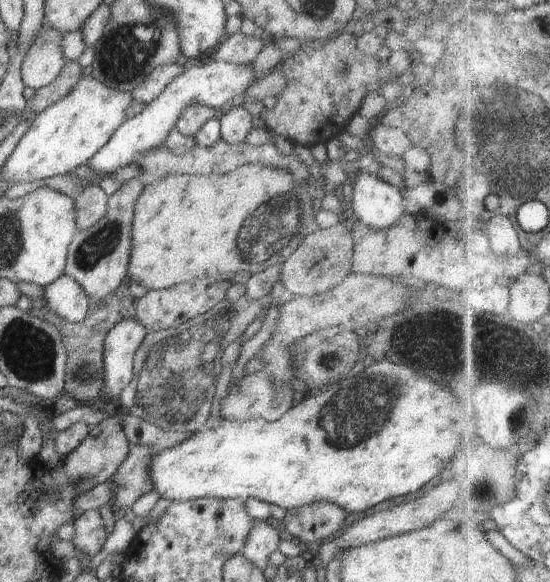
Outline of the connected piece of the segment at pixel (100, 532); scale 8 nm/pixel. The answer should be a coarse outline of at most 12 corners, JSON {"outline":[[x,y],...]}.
{"outline":[[99,510],[81,513],[73,522],[73,544],[98,560],[107,540]]}

